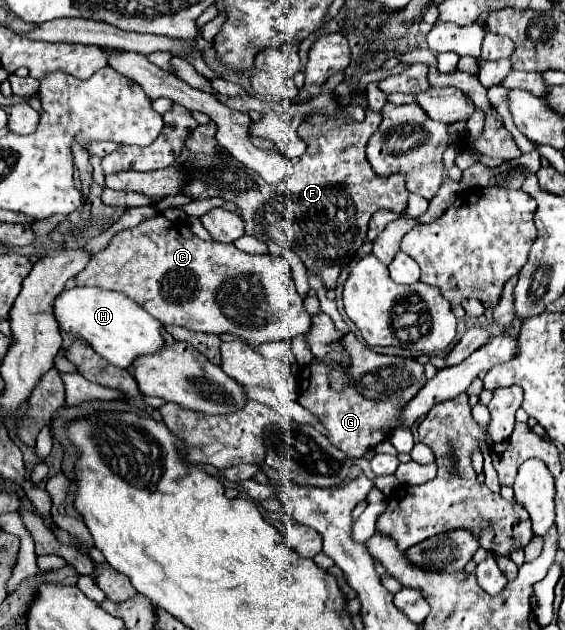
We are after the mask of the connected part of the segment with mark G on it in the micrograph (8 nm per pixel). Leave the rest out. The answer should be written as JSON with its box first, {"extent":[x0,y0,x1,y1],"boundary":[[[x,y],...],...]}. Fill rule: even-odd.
{"extent":[299,345,423,459],"boundary":[[[343,345],[351,369],[351,381],[345,389],[335,391],[329,383],[331,367],[323,359],[313,359],[299,373],[299,405],[311,411],[327,431],[331,445],[341,449],[347,457],[359,459],[369,447],[385,439],[385,431],[397,425],[397,417],[423,387],[423,365],[411,357],[391,357],[371,351],[367,345]]]}

